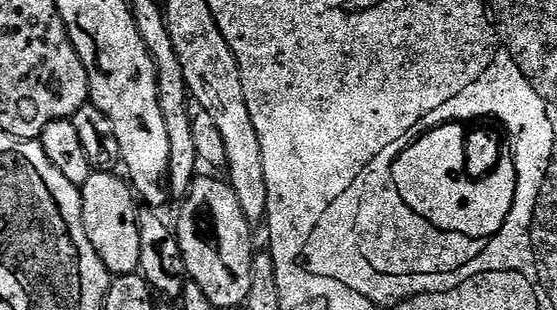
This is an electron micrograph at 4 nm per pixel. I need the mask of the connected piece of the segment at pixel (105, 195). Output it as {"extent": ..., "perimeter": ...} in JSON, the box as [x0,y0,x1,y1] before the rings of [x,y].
{"extent":[80,171,140,277],"perimeter":[[[91,171],[88,182],[80,185],[80,191],[84,230],[88,234],[88,242],[92,242],[92,250],[100,254],[100,262],[104,262],[111,277],[135,275],[139,271],[138,263],[140,262],[140,226],[138,225],[140,200],[133,187],[121,175],[113,172]]]}

